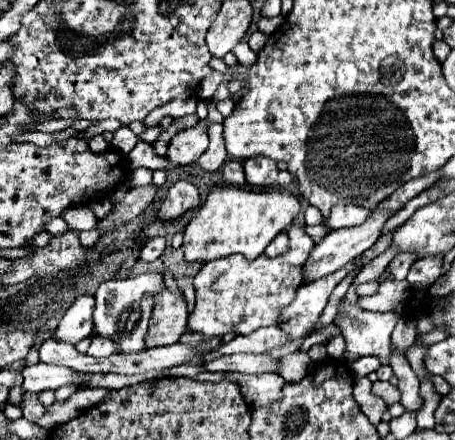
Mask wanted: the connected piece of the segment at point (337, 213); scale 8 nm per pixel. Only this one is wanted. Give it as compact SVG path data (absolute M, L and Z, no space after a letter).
M335 205L325 219L325 225L329 229L343 229L343 227L357 227L361 225L369 215L369 209L357 207L357 205Z

